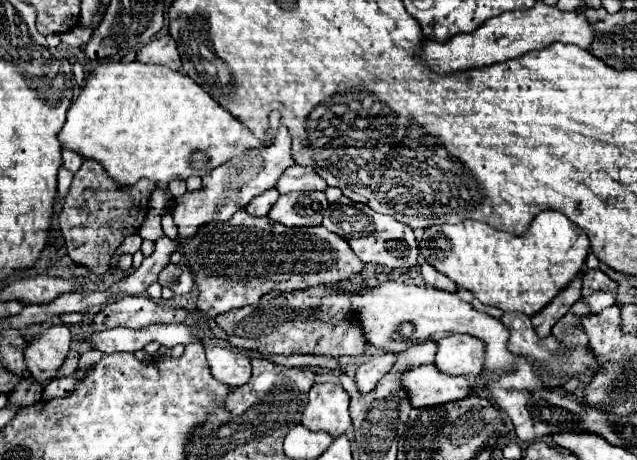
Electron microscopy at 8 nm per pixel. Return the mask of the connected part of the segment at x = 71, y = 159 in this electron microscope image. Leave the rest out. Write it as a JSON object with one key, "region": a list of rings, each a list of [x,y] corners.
{"region":[[[66,147],[62,149],[62,161],[64,161],[64,167],[68,171],[72,171],[72,173],[76,173],[80,169],[80,165],[82,165],[82,157],[76,151],[66,149]]]}

